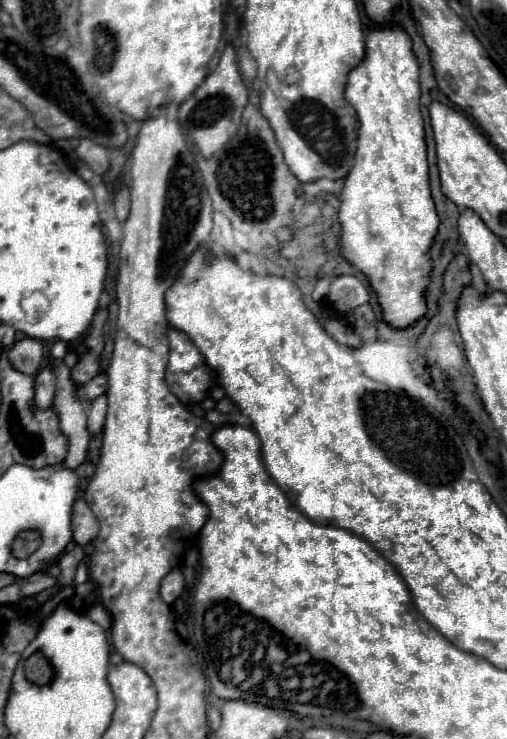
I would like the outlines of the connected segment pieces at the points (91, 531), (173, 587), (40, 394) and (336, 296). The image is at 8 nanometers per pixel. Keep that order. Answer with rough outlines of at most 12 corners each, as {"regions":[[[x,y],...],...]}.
{"regions":[[[83,499],[71,515],[73,541],[85,545],[99,533],[99,523]],[[181,567],[171,569],[161,583],[163,601],[181,595],[185,581]],[[45,367],[35,377],[35,405],[49,409],[55,375]],[[353,275],[331,281],[329,301],[341,313],[369,301]]]}

